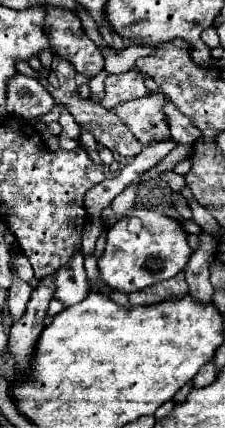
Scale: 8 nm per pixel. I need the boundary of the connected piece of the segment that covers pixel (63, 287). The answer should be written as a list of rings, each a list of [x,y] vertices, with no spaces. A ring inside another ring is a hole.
[[[77,252],[73,260],[69,260],[69,264],[59,268],[55,272],[53,282],[55,282],[53,298],[57,298],[65,308],[79,304],[83,298],[87,298],[91,290],[89,290],[85,268],[83,268],[83,254]]]

